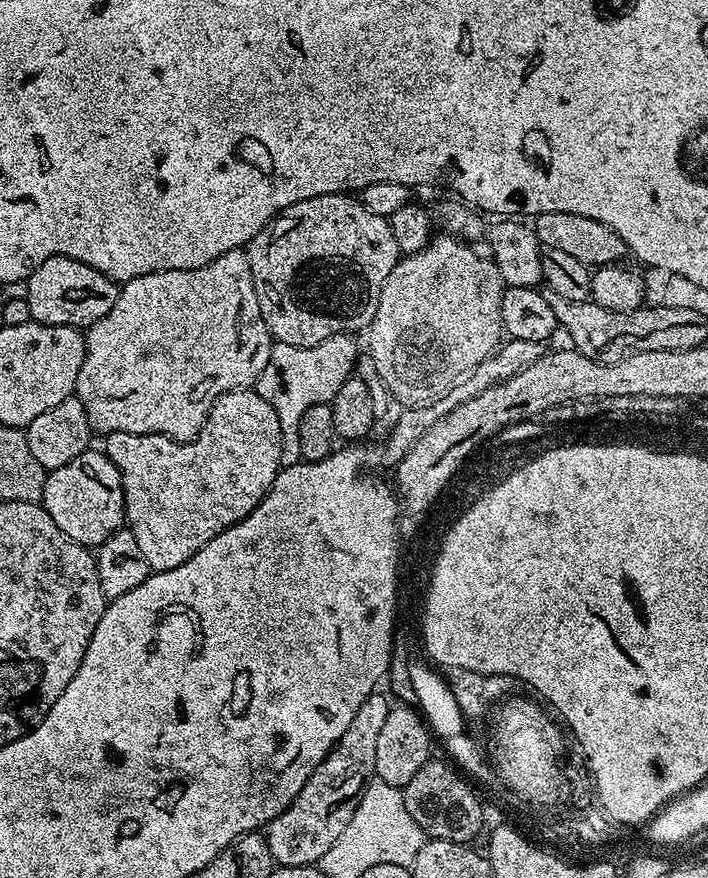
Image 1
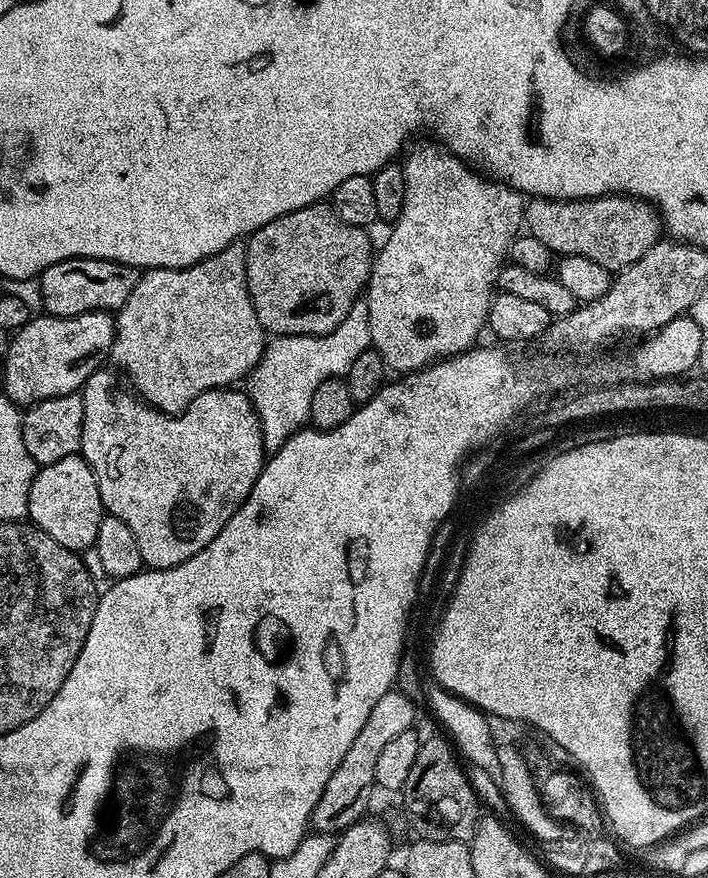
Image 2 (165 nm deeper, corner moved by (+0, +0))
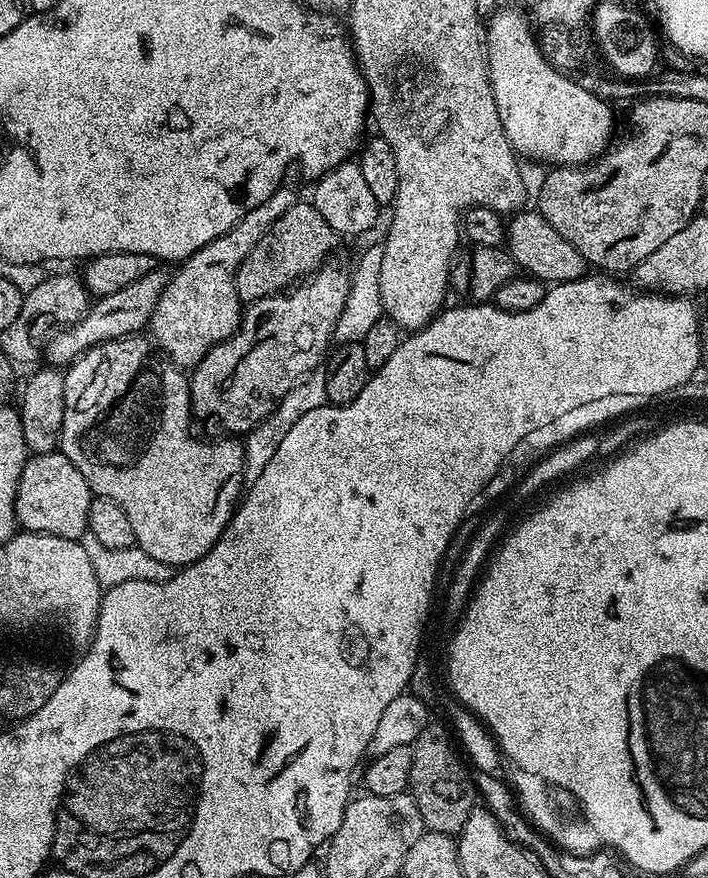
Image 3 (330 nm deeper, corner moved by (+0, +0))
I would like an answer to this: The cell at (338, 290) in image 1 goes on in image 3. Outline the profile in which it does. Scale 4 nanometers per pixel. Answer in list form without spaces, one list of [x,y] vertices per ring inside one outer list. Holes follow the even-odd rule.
[[[297,202],[266,230],[262,242],[246,254],[246,258],[238,266],[236,289],[241,301],[261,300],[263,296],[274,296],[297,283],[301,278],[313,273],[321,264],[333,255],[338,234],[318,214],[318,210],[310,202]]]

